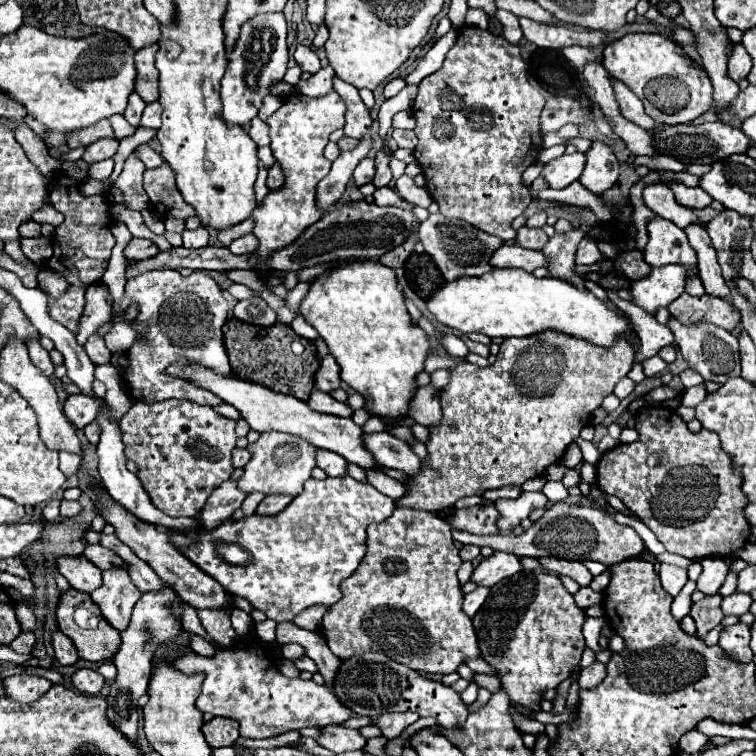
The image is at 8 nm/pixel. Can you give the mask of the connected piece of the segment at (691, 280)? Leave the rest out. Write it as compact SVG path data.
M698 271L692 273L692 277L688 277L688 285L686 285L686 293L688 295L704 295L704 283L698 277Z

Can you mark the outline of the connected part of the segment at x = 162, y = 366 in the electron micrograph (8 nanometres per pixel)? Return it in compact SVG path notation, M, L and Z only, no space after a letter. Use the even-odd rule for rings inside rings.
M148 271L138 275L126 283L124 295L132 301L130 305L138 307L138 315L134 321L146 323L144 333L134 339L134 345L126 351L128 367L122 373L128 395L132 401L164 401L164 399L184 399L198 405L216 407L224 401L220 397L208 393L208 389L200 389L182 377L168 375L168 365L178 361L180 357L208 365L208 369L216 369L216 373L224 373L224 377L232 377L232 367L228 365L228 353L224 349L222 327L228 319L228 303L222 295L222 287L208 271L196 271L190 277L180 275L178 271Z

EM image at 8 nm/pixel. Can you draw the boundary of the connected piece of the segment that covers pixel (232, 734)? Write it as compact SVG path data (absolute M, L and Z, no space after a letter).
M214 717L202 725L202 733L212 749L226 747L238 739L238 725L228 717Z

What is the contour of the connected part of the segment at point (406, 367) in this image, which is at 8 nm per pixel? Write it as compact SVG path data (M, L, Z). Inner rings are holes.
M336 261L336 267L314 277L306 297L302 299L300 313L326 341L332 357L340 365L342 381L354 387L366 399L366 409L374 415L382 415L386 421L404 417L408 401L416 391L414 377L424 369L424 361L430 351L428 337L422 329L412 329L412 321L404 303L404 293L398 285L396 271L380 261Z

